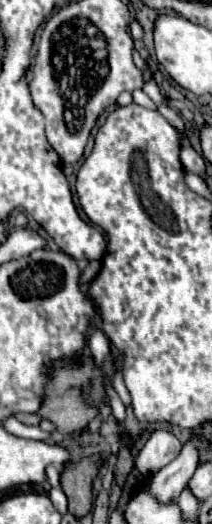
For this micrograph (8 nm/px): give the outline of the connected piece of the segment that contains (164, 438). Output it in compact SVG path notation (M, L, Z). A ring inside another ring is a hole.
M155 430L147 440L147 444L143 446L141 454L135 458L135 466L145 478L149 478L165 464L169 464L173 458L177 458L181 448L183 444L171 432Z

